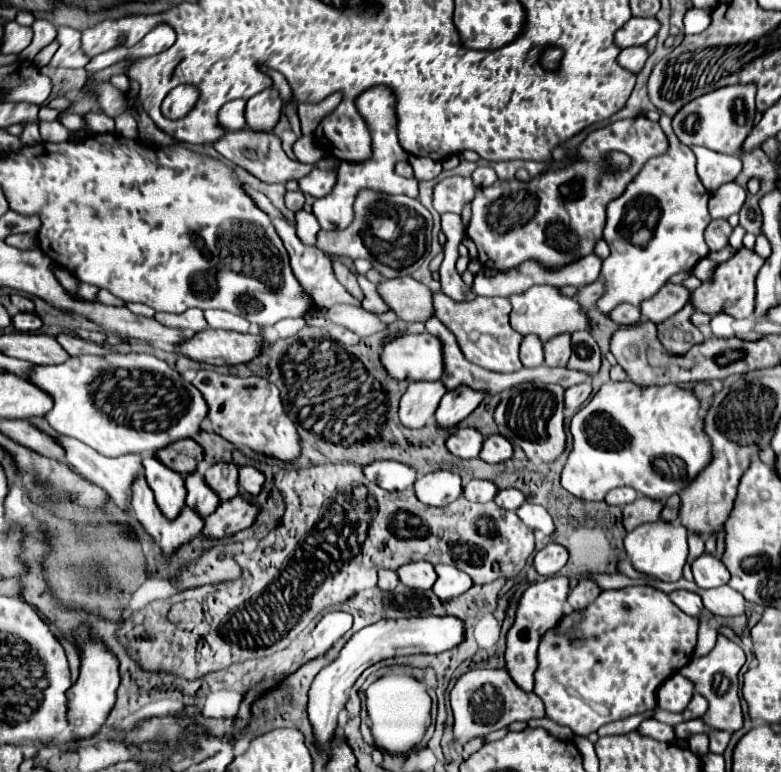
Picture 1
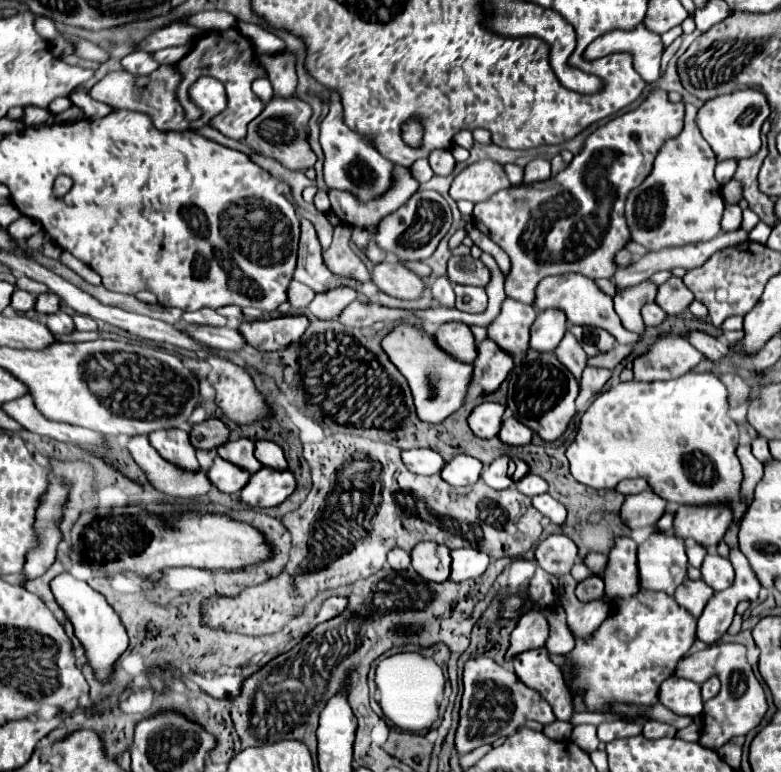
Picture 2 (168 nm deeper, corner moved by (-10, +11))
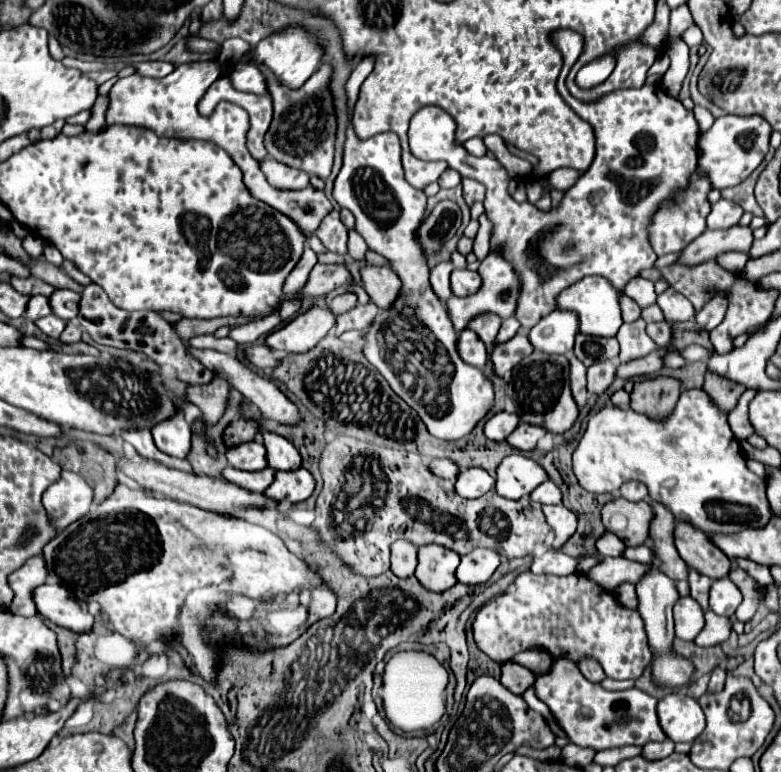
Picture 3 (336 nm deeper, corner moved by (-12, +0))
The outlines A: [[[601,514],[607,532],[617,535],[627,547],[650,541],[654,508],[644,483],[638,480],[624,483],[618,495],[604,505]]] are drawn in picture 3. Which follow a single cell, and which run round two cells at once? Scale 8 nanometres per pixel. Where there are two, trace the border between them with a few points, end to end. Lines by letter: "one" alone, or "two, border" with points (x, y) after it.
A: two, border (618, 495), (633, 501), (650, 501)

